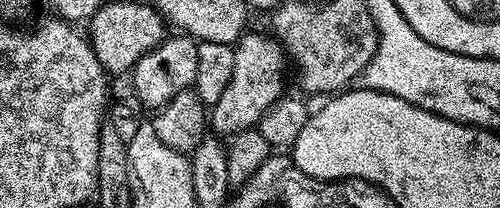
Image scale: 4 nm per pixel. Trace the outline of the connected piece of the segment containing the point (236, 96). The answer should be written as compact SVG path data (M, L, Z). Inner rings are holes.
M246 32L233 46L235 68L231 72L231 81L223 91L223 96L215 100L207 118L214 135L232 136L244 130L254 129L267 112L267 108L271 108L271 104L278 102L286 93L287 55L276 38L265 34Z

